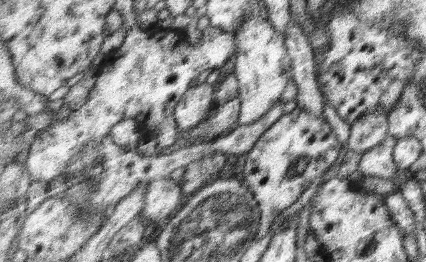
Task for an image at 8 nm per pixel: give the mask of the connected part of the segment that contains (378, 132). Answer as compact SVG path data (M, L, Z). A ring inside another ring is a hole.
M380 103L374 114L351 125L352 133L346 145L349 149L364 153L373 150L389 138L390 125L384 103Z

